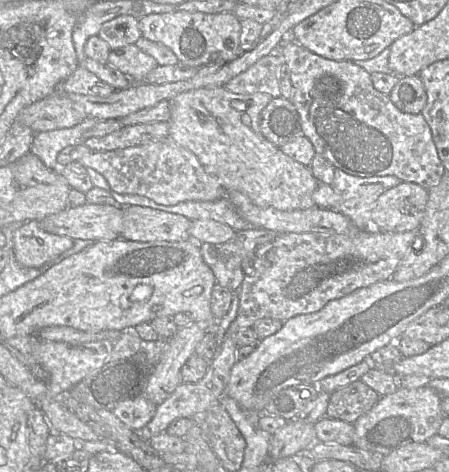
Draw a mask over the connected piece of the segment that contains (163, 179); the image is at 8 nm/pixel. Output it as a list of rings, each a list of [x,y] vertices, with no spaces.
[[[170,137],[123,150],[94,151],[83,156],[79,162],[86,169],[92,168],[100,173],[113,191],[145,196],[164,206],[187,201],[210,202],[227,197],[227,191],[206,173],[198,158]]]

